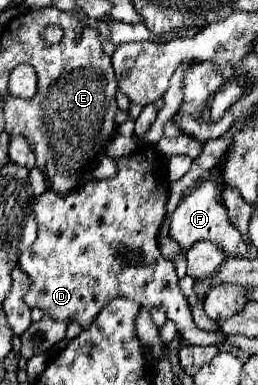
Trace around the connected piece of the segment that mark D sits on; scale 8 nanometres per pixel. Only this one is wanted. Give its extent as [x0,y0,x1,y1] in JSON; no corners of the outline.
[19,146,225,346]

